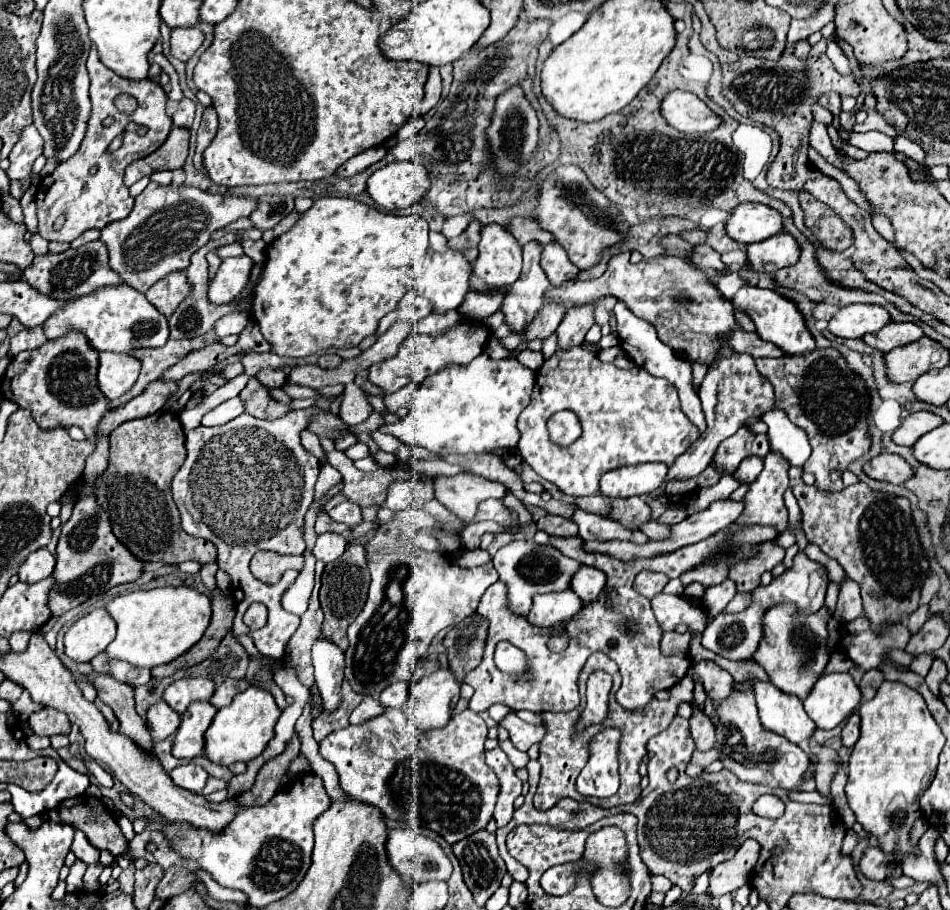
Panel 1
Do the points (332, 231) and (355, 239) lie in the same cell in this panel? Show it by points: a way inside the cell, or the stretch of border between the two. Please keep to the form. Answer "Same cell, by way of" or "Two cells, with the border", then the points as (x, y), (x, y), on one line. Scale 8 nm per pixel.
Same cell, by way of (332, 233)

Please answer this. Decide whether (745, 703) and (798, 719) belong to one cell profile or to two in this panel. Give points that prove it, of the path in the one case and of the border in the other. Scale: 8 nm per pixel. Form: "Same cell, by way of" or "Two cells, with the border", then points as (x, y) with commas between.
Two cells, with the border (757, 681), (753, 689), (760, 720), (764, 728), (780, 734), (780, 736), (787, 738), (794, 744), (799, 744)

